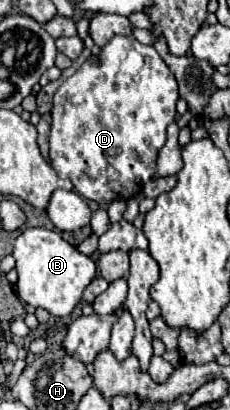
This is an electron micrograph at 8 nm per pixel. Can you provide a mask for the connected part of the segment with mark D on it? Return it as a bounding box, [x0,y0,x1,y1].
[51,36,177,202]

